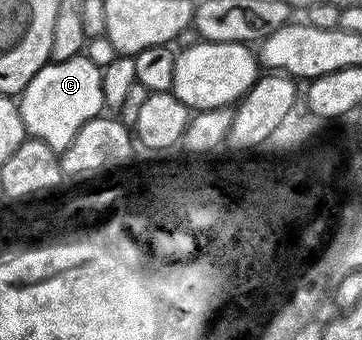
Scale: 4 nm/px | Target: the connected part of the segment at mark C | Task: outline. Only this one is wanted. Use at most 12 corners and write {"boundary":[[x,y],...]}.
{"boundary":[[51,60],[16,101],[27,134],[68,148],[103,112],[102,69]]}

